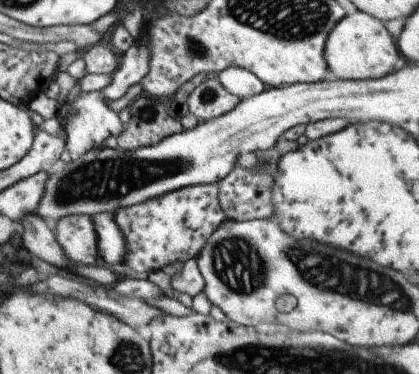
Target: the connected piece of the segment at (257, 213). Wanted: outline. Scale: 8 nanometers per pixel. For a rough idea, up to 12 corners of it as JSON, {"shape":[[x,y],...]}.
{"shape":[[234,166],[217,183],[226,218],[274,215],[275,173]]}

